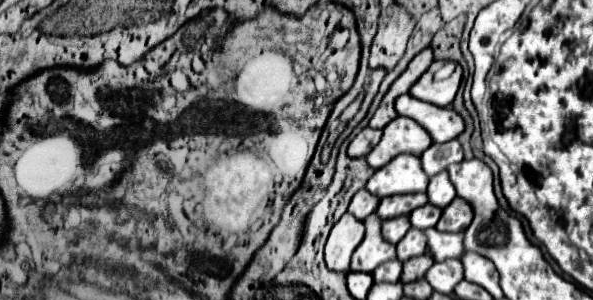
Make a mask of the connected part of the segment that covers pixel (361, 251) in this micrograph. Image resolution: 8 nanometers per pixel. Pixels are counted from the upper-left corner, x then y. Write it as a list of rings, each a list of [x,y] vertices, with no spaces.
[[[371,214],[365,220],[365,238],[353,252],[351,270],[353,272],[373,272],[383,262],[395,260],[395,246],[385,242],[381,236],[381,220]]]

